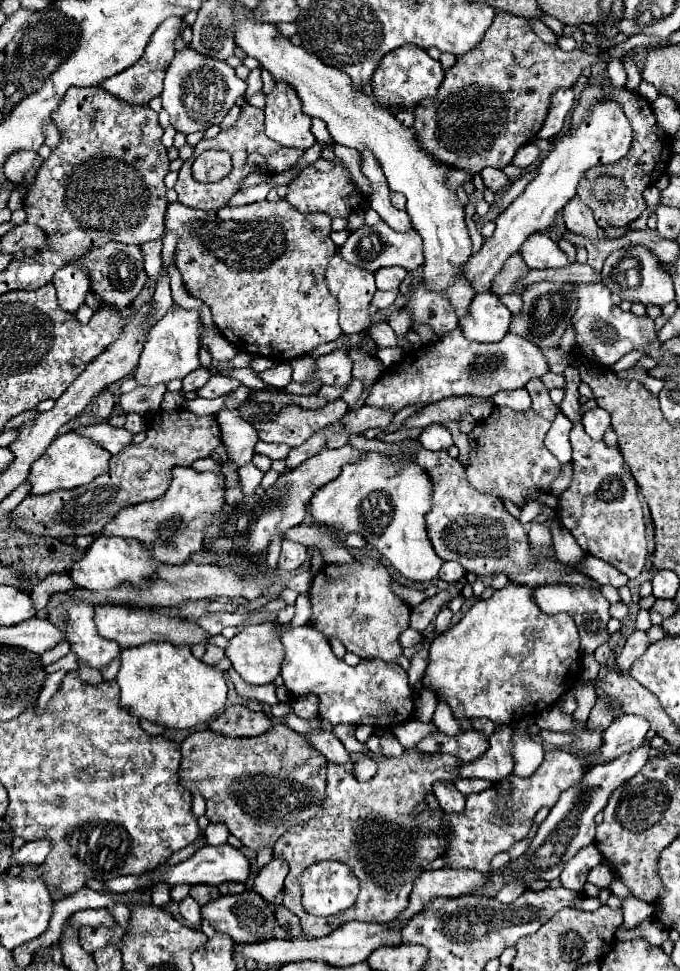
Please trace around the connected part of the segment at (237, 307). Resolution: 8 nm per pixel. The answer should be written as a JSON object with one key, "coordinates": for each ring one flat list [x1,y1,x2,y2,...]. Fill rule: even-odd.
{"coordinates":[[263,200,209,212,173,202,165,212,165,232,177,236,175,266,183,276,185,290,211,308,221,334,241,352,259,354,273,362,289,362,311,354,317,346,333,342,343,334,337,322,337,300,325,284,327,262,337,250,329,238,331,218,327,214,301,214,287,200]]}

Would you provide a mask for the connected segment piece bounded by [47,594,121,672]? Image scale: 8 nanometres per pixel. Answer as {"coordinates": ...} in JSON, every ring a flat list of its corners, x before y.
{"coordinates":[[59,594,59,596,51,596,51,600,47,604,47,610,49,610,49,614,47,614,49,620,59,624,67,632,67,640,71,644,71,652,77,654,77,662,79,664,85,664,89,668,95,668,95,670,103,672,115,658,119,658,119,654,121,654,119,646,115,642,111,642,111,640,105,640,105,638,97,636,97,632,95,632,93,604,71,602,67,596]]}

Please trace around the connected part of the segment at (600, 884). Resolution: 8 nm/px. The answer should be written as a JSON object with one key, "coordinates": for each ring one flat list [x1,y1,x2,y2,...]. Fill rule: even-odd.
{"coordinates":[[599,864,599,866,595,866,589,874,587,874,587,882,591,882,591,884,595,884,599,890,603,890,603,888,609,888,609,884,613,882,613,872,609,870,609,866,605,866,605,864]]}

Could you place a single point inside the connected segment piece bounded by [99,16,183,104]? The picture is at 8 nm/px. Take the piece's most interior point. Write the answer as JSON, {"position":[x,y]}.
{"position":[139,83]}

